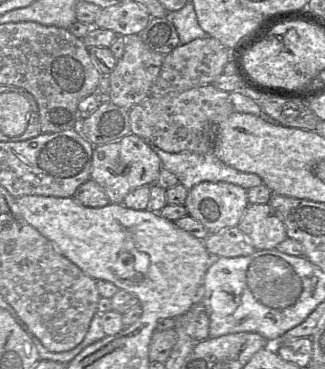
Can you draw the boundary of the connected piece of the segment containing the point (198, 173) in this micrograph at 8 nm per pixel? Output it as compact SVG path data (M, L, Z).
M149 141L146 143L160 158L162 168L173 173L187 190L201 182L226 182L246 190L263 184L258 175L227 166L213 152L168 153Z

